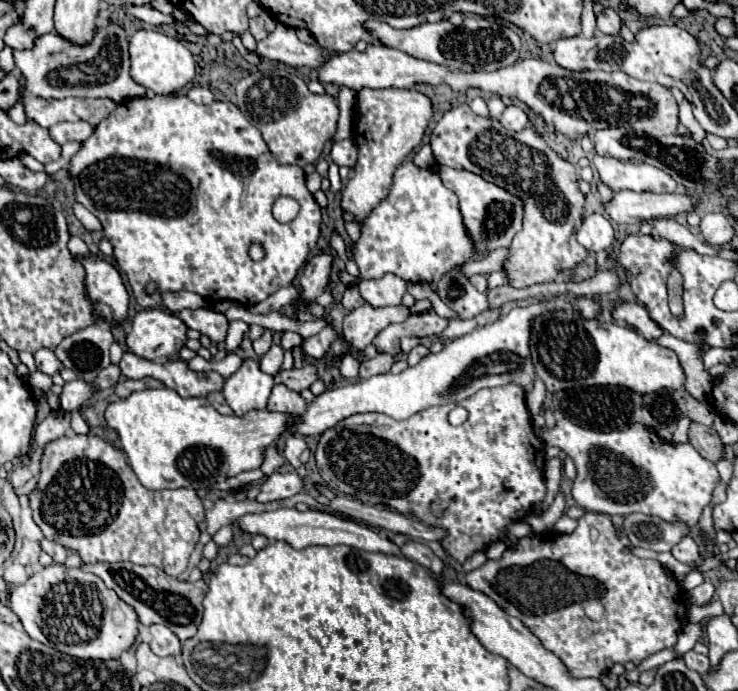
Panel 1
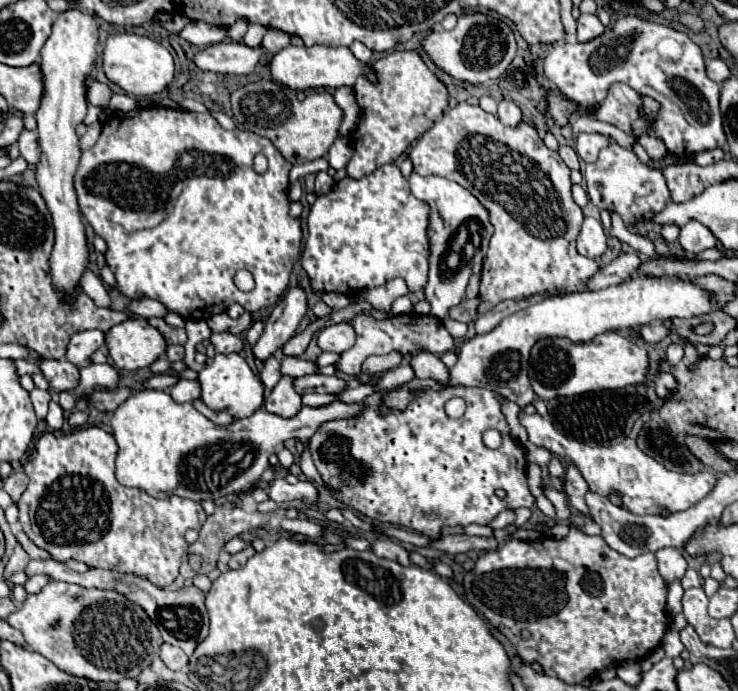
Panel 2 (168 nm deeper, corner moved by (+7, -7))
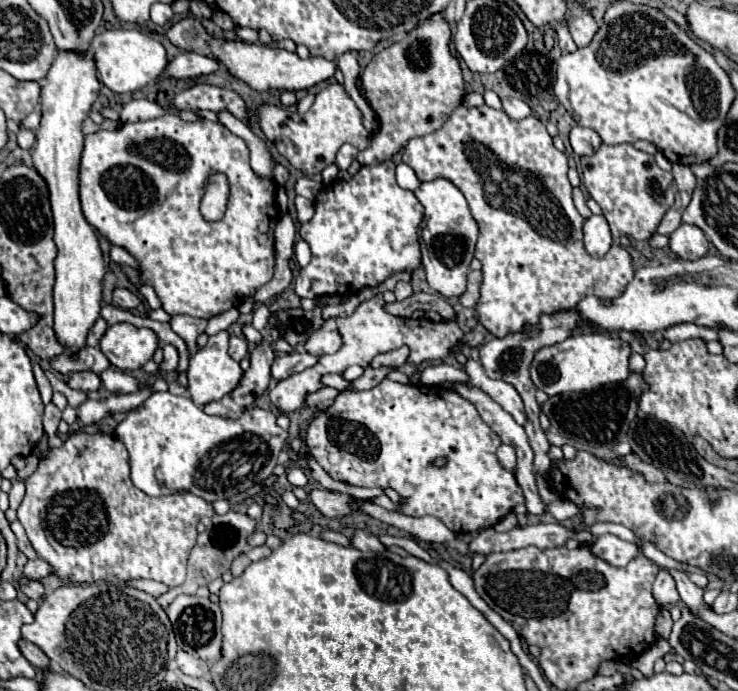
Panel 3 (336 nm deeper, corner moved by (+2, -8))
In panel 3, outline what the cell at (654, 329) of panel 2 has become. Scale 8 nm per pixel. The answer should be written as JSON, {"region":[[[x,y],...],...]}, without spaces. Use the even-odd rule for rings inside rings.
{"region":[[[676,324],[662,332],[662,336],[670,342],[682,342],[688,338],[704,338],[704,340],[718,340],[718,330],[702,328],[696,324]]]}

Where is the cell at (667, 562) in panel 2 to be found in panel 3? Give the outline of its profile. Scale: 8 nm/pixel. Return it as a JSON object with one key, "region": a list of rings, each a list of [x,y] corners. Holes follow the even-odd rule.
{"region":[[[660,570],[658,576],[656,576],[656,582],[652,586],[652,592],[656,596],[656,600],[660,602],[662,608],[666,606],[672,606],[676,602],[680,602],[680,596],[678,596],[678,588],[674,584],[674,578],[670,576],[668,570]]]}

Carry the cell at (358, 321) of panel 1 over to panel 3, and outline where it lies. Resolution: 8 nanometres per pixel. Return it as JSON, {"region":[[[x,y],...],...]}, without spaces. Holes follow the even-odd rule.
{"region":[[[324,326],[320,330],[316,330],[304,344],[306,352],[316,354],[316,356],[324,356],[324,354],[334,354],[338,352],[338,348],[342,348],[342,336],[338,336],[336,328]]]}

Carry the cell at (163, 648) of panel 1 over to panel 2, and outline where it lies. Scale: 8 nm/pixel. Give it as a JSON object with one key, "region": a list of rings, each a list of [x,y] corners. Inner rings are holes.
{"region":[[[167,643],[161,645],[161,659],[173,671],[183,671],[187,669],[187,663],[189,663],[189,657],[179,647],[173,647]]]}

